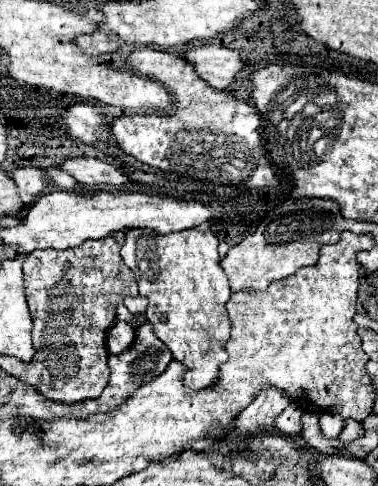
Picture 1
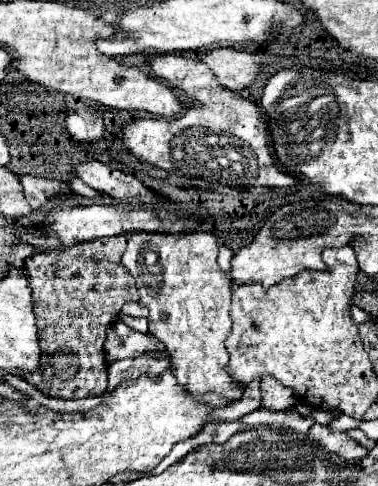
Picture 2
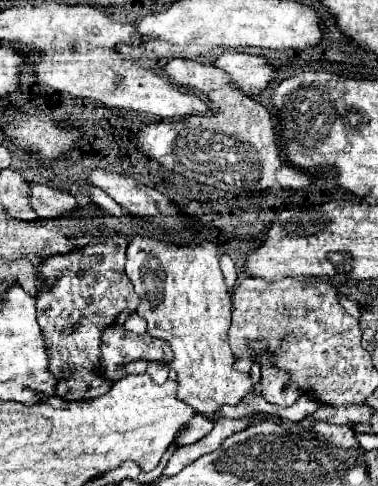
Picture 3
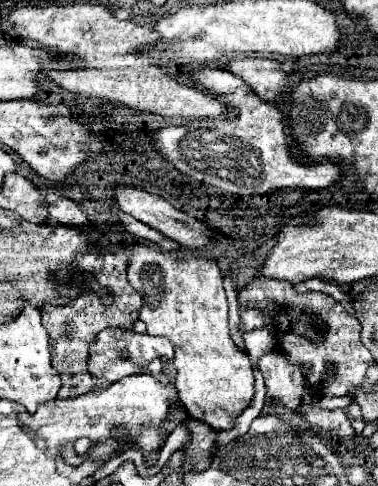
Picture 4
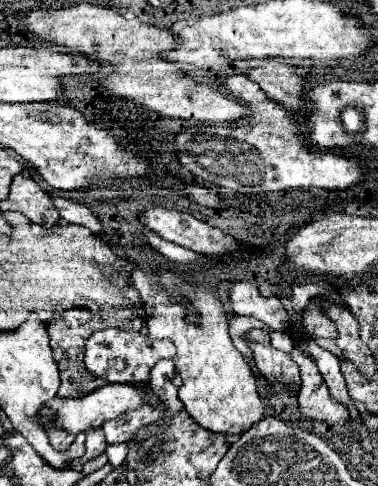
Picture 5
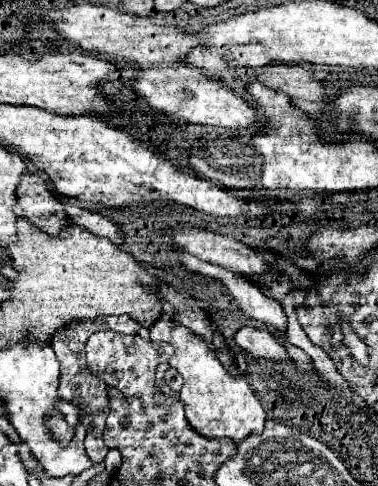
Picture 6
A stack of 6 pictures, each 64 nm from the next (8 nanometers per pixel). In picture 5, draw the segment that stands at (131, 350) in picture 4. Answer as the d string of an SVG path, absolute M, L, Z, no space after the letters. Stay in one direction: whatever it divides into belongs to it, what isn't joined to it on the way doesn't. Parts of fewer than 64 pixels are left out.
M106 328L94 332L86 340L86 368L92 376L104 378L106 382L120 382L120 384L134 384L134 386L148 386L150 384L150 370L162 358L172 358L176 348L170 340L152 340L150 336L142 336L140 332L126 332L118 328Z

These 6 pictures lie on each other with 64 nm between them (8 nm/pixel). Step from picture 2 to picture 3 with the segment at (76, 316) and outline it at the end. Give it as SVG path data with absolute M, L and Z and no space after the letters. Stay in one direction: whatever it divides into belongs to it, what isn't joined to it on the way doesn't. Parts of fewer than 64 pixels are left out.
M114 236L104 244L98 246L84 246L80 252L70 252L68 256L52 256L48 264L42 268L42 276L48 282L48 290L40 292L36 298L38 306L38 324L44 332L48 344L48 358L50 358L50 372L58 378L56 396L64 400L84 400L96 398L110 390L110 382L100 378L96 372L96 360L100 360L100 334L104 328L116 324L120 312L136 312L140 304L140 296L134 292L132 282L124 272L126 262L126 238Z

